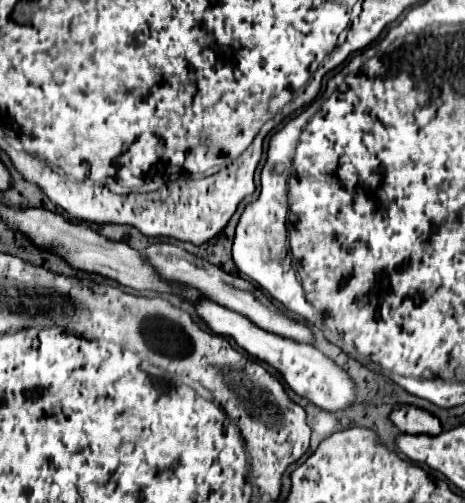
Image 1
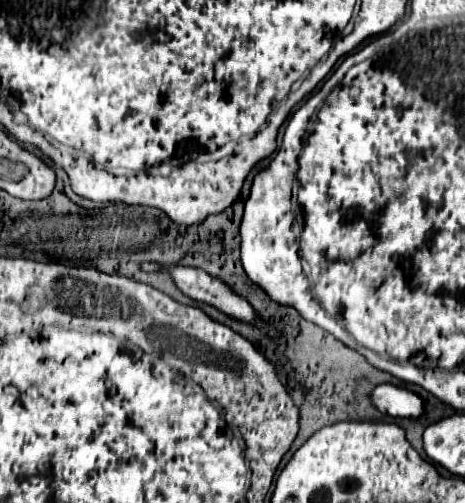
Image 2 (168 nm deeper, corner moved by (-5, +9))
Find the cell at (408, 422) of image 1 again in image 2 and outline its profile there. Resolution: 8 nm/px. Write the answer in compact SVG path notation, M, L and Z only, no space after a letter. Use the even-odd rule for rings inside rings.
M389 383L377 385L375 391L371 393L371 397L373 397L375 407L381 413L387 413L391 417L417 419L425 413L425 403L417 393L389 385Z

